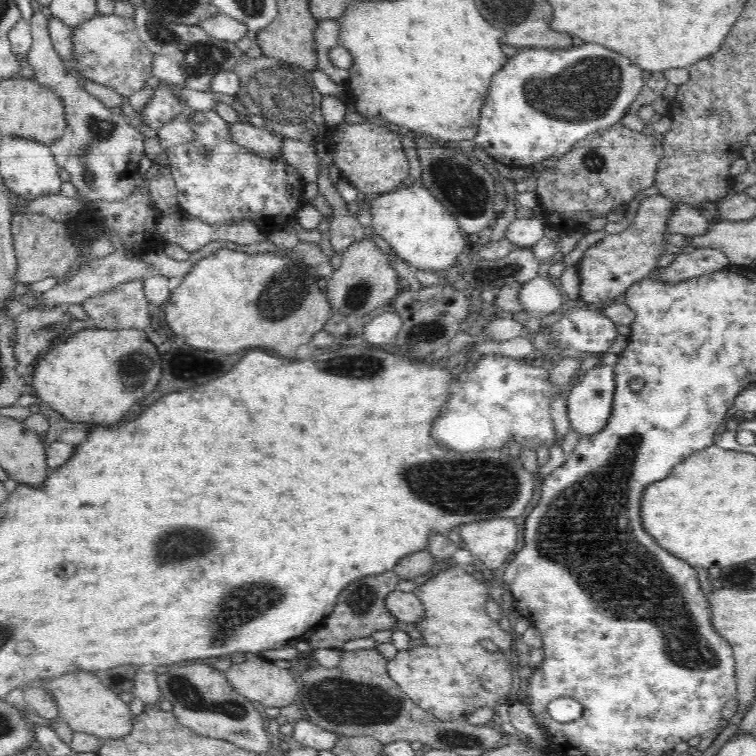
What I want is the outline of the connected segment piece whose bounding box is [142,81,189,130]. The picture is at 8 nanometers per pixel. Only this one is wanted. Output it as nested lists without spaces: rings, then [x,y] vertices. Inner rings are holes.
[[[161,81],[159,87],[154,90],[155,93],[151,101],[143,110],[142,123],[159,130],[161,126],[170,122],[174,117],[189,111],[183,100],[175,98],[174,87],[176,87],[174,84]]]

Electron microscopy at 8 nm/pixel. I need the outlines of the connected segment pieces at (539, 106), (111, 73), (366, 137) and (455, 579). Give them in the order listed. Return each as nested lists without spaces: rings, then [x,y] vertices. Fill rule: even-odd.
[[[600,44],[567,49],[518,48],[518,54],[492,78],[473,140],[510,169],[559,157],[588,134],[618,124],[644,84],[638,65]]]
[[[116,14],[98,15],[73,28],[71,47],[75,63],[68,64],[82,80],[91,80],[128,99],[134,92],[144,90],[152,74],[152,53],[140,40],[133,19]]]
[[[360,123],[354,126],[341,124],[330,130],[330,142],[334,150],[334,162],[340,176],[365,194],[387,193],[409,180],[408,158],[398,133],[375,123]]]
[[[452,566],[438,572],[424,584],[415,588],[413,593],[422,601],[425,615],[416,622],[416,630],[422,635],[418,648],[398,651],[396,656],[389,659],[387,671],[390,678],[419,705],[442,722],[465,719],[468,714],[476,712],[478,708],[500,708],[507,703],[507,696],[512,688],[512,665],[504,653],[512,651],[516,637],[512,631],[504,632],[497,620],[492,619],[486,612],[486,600],[489,597],[488,588],[484,582],[478,580],[477,574],[469,574],[465,566]],[[484,640],[491,640],[498,646],[498,652],[490,652],[480,644]]]

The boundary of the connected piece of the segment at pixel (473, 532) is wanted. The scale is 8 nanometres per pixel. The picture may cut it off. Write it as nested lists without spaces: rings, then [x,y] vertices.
[[[493,518],[490,520],[471,522],[459,526],[459,533],[463,546],[476,558],[479,558],[486,568],[494,571],[502,568],[513,556],[514,548],[518,544],[518,528],[516,522],[510,518]]]

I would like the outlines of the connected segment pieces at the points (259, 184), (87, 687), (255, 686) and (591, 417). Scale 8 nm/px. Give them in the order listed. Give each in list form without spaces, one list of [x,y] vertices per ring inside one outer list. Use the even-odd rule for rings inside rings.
[[[214,109],[191,112],[189,123],[190,128],[194,131],[195,134],[194,138],[186,142],[181,142],[182,144],[170,146],[170,148],[166,150],[166,157],[168,157],[168,160],[170,160],[170,164],[168,164],[167,167],[170,168],[170,174],[172,174],[172,178],[174,179],[176,188],[178,190],[177,206],[179,211],[191,214],[192,216],[198,217],[200,220],[213,225],[233,223],[236,221],[246,221],[250,219],[250,221],[254,222],[254,224],[256,224],[256,226],[266,234],[271,232],[278,232],[282,228],[286,227],[292,220],[293,215],[305,204],[303,199],[305,182],[300,178],[298,171],[296,171],[292,165],[288,164],[286,159],[283,157],[278,157],[277,159],[267,159],[260,157],[256,152],[250,149],[246,150],[244,147],[236,145],[235,142],[231,141],[231,134],[229,134],[229,122],[222,120],[222,118],[220,118],[220,116],[214,112]]]
[[[88,671],[68,672],[52,682],[44,684],[50,691],[58,709],[58,719],[69,724],[73,732],[93,734],[104,739],[117,739],[126,736],[133,727],[134,714],[128,710],[118,694],[104,686],[94,673]]]
[[[244,654],[244,656],[246,656],[244,662],[234,664],[223,672],[233,690],[248,700],[260,702],[264,707],[283,707],[298,702],[298,674],[289,669],[282,669],[269,660],[262,660],[256,654]]]
[[[599,362],[588,370],[567,396],[572,430],[581,436],[595,435],[604,429],[612,418],[615,392],[614,367]]]

